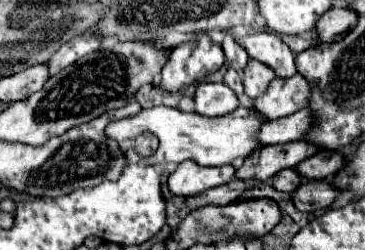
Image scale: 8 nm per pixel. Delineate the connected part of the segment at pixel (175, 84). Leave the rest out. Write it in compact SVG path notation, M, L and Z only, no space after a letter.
M197 33L191 41L177 45L163 71L161 89L179 91L183 85L203 81L225 63L225 55L219 43L211 41L207 33Z

